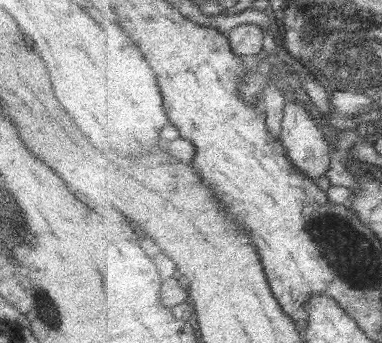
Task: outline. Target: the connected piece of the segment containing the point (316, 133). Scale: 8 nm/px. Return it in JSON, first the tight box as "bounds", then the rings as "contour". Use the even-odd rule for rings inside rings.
{"bounds":[279,94,333,178],"contour":[[[290,94],[288,97],[282,122],[282,136],[279,139],[285,147],[286,155],[293,163],[293,167],[306,174],[309,178],[321,178],[329,170],[333,146],[330,145],[330,141],[323,135],[313,117],[307,114],[301,105],[298,105],[298,100],[292,98]]]}

